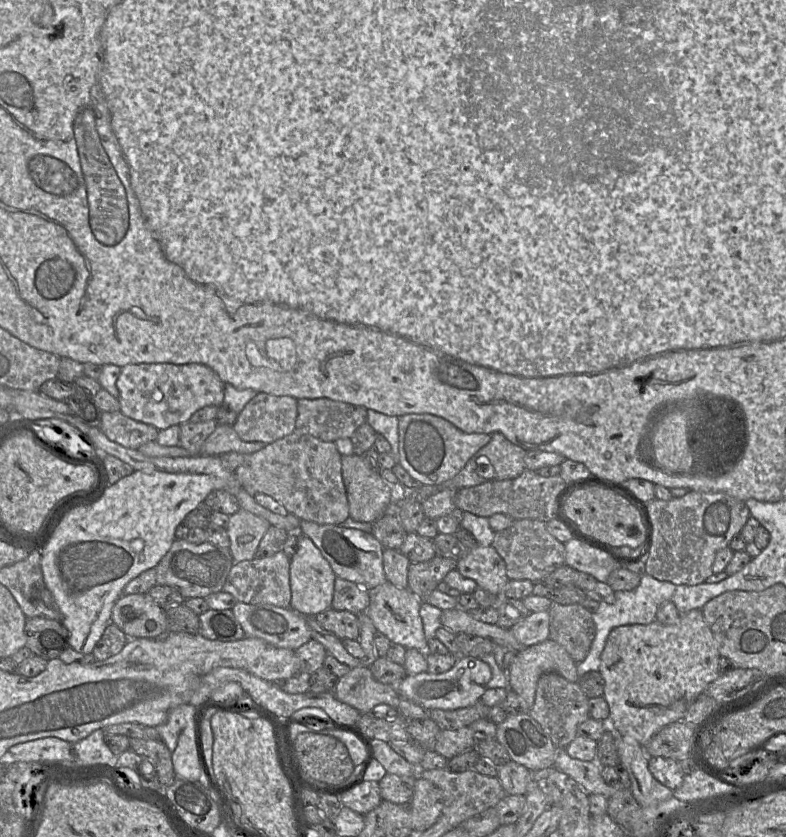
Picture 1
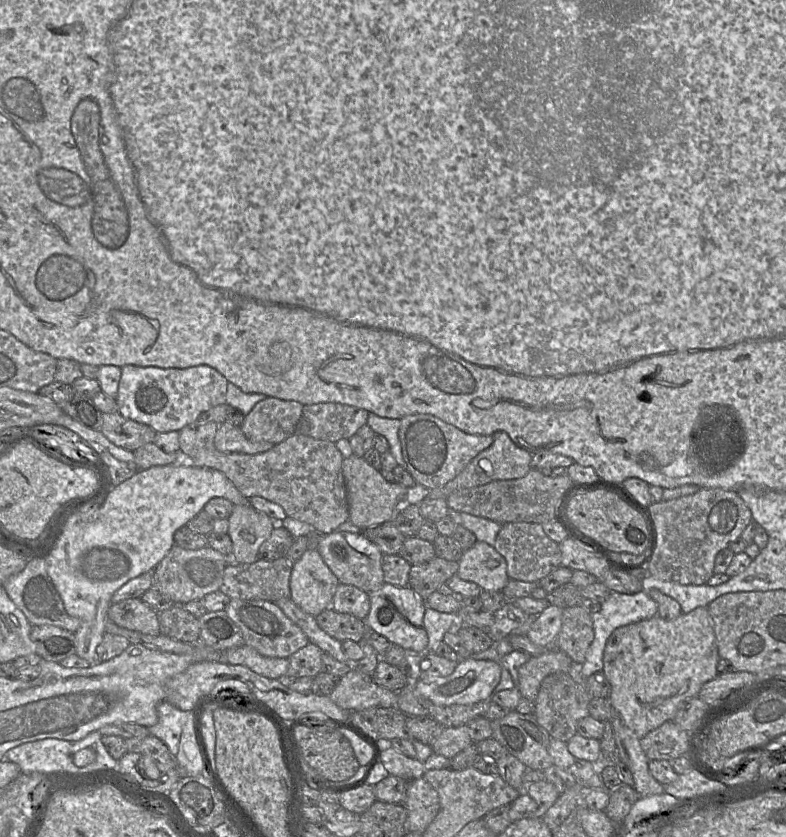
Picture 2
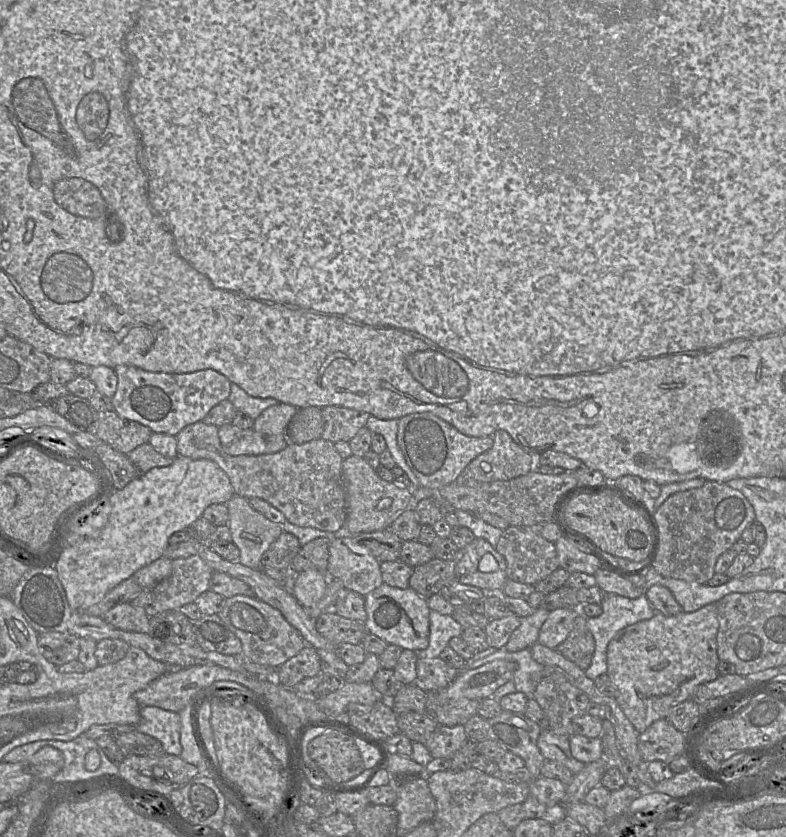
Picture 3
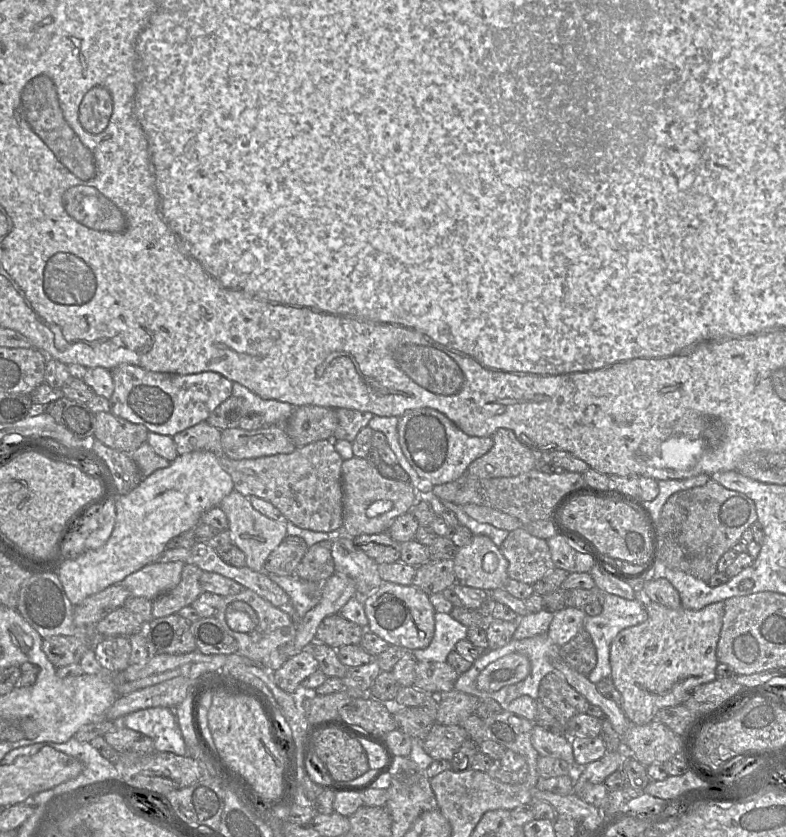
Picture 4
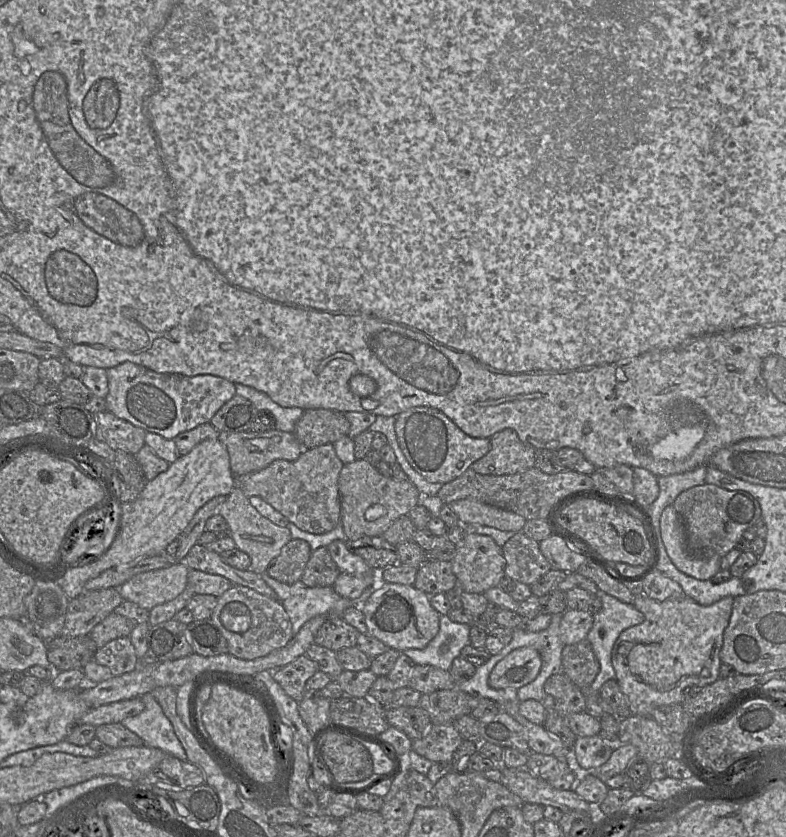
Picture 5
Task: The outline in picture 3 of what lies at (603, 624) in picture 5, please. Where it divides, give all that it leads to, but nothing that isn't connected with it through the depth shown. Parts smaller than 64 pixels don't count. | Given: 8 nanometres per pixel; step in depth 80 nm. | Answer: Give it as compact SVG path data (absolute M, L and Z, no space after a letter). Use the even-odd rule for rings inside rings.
M606 593L601 605L599 616L587 617L587 626L596 643L591 664L585 670L592 680L607 672L607 648L612 638L625 627L648 620L656 613L645 594L632 599Z

